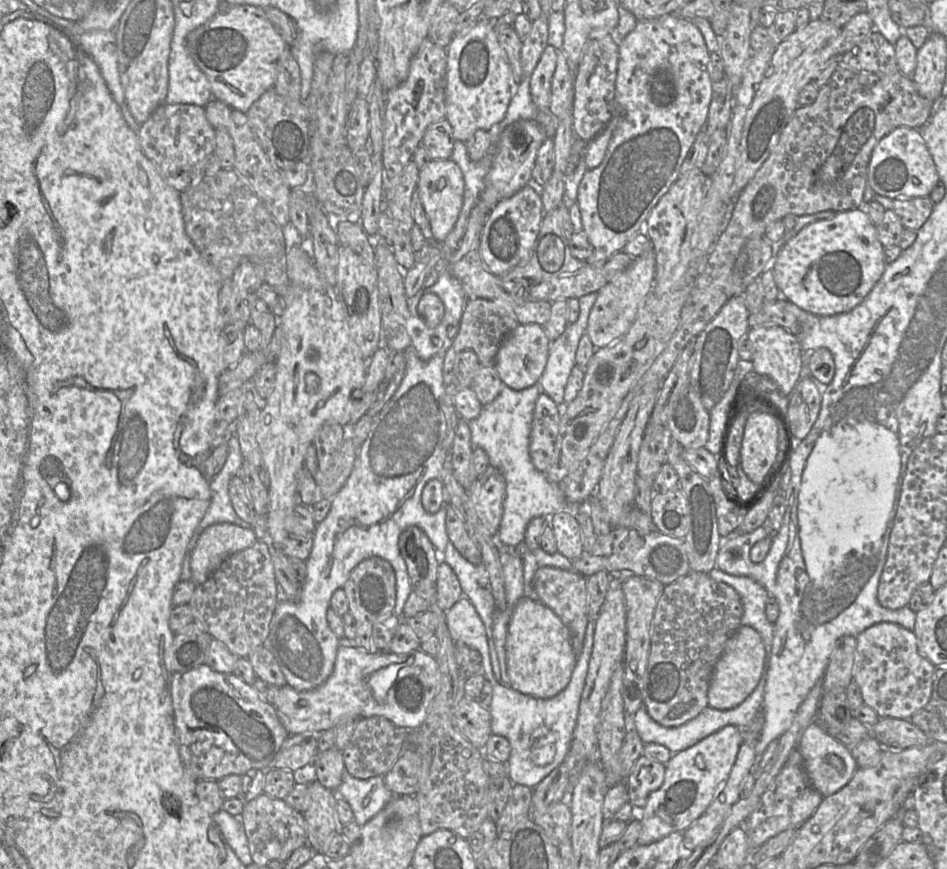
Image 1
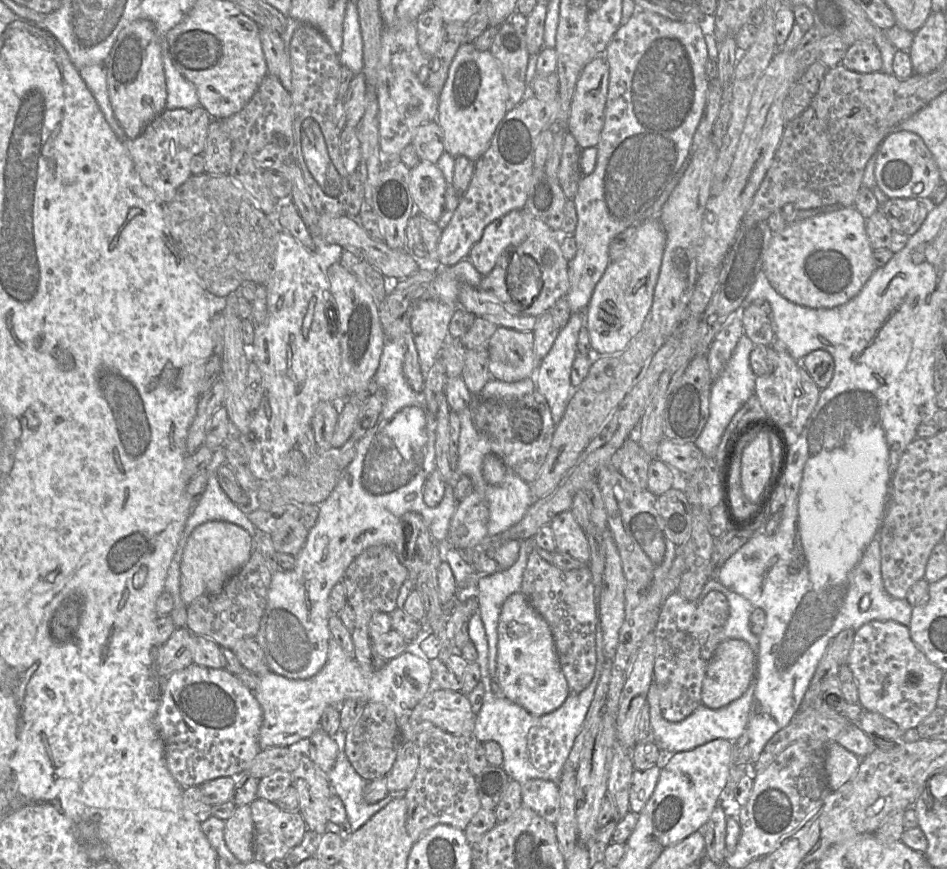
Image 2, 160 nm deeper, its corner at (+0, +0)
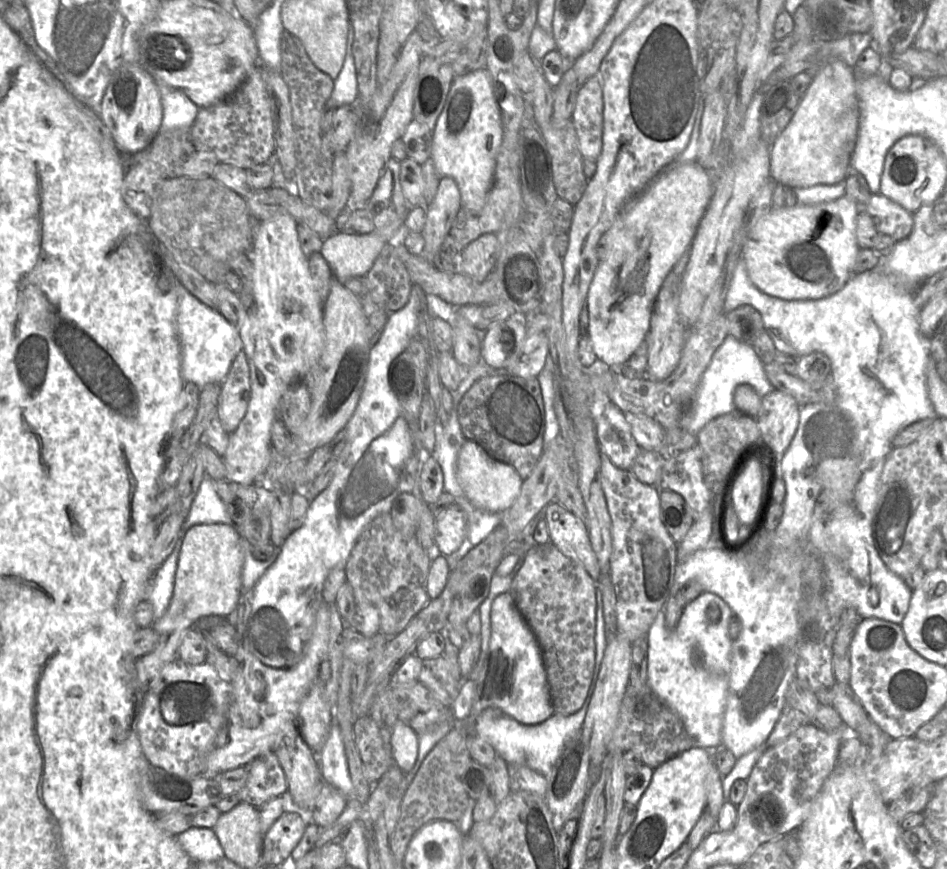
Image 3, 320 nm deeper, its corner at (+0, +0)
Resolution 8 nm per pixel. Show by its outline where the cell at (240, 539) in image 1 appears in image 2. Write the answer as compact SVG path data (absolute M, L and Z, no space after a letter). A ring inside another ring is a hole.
M210 521L198 526L188 538L181 561L180 594L188 605L204 595L218 593L249 560L254 539L241 526L226 521Z

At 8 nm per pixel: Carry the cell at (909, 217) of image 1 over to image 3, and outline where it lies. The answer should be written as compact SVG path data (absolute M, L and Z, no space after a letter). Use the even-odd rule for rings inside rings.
M872 194L861 210L873 219L880 234L886 234L896 242L906 238L913 228L913 213L882 194Z

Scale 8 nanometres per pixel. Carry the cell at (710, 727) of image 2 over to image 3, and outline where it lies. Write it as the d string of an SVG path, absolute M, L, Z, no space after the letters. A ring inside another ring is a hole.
M702 592L684 607L674 629L667 628L664 611L660 611L647 633L647 685L680 716L687 733L694 741L694 746L709 751L714 751L722 744L722 726L729 687L733 644L728 634L728 625L733 615L733 611L721 597L711 592Z

